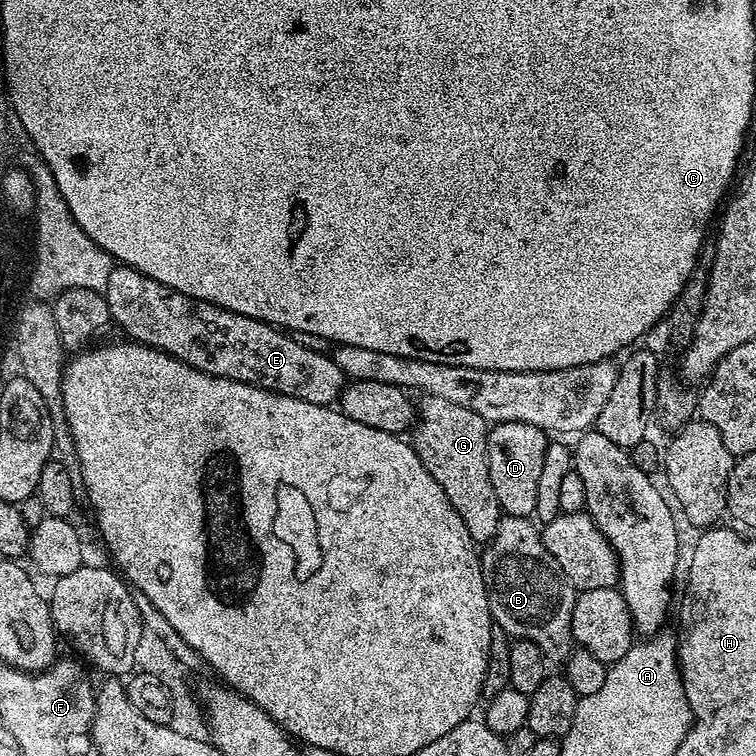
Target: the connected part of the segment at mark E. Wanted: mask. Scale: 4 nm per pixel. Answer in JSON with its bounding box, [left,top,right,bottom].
[102,266,346,405]

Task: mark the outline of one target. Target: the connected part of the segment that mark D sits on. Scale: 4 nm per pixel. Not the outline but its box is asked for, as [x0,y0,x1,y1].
[488,422,549,517]

